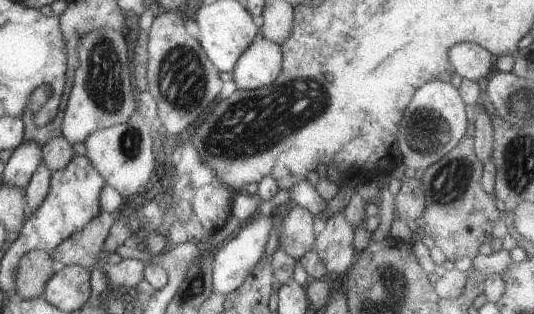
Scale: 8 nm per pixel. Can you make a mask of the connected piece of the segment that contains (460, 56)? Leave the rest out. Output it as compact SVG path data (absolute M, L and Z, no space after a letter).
M469 42L453 44L447 50L447 60L453 73L473 82L485 80L491 66L494 66L493 57L487 50Z

